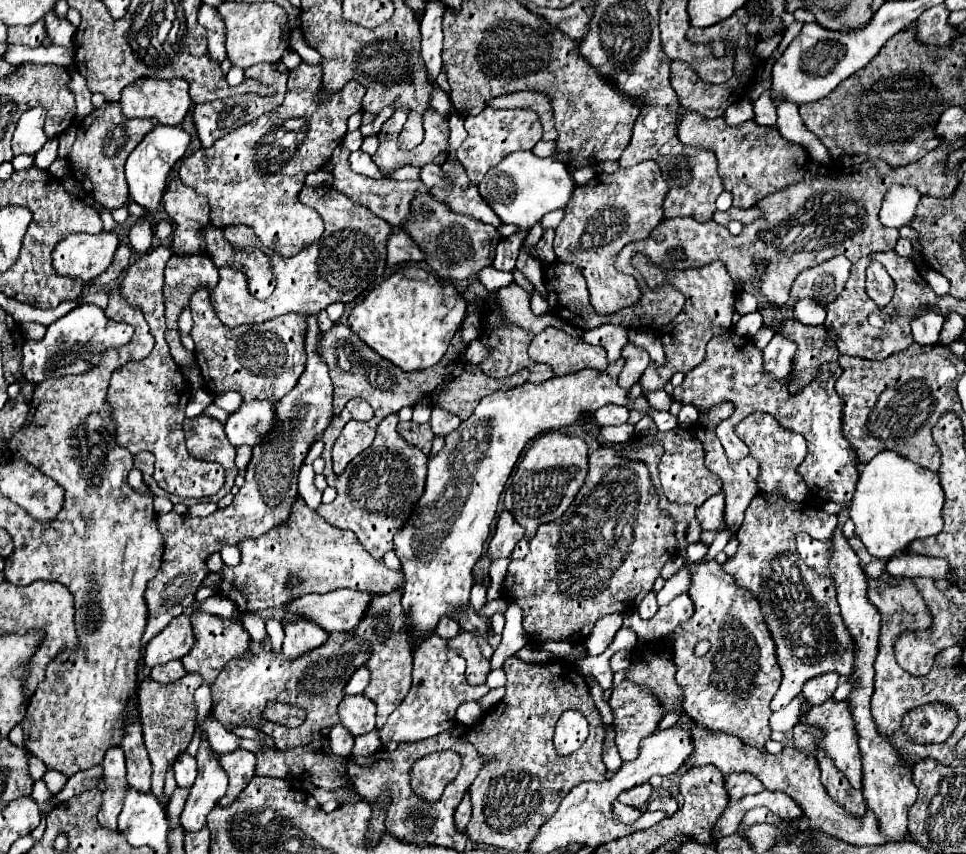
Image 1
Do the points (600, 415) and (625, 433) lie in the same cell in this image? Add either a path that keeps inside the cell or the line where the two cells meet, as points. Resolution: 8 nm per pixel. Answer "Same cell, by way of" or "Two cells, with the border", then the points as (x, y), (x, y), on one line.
Two cells, with the border (599, 427), (617, 426), (628, 422)

